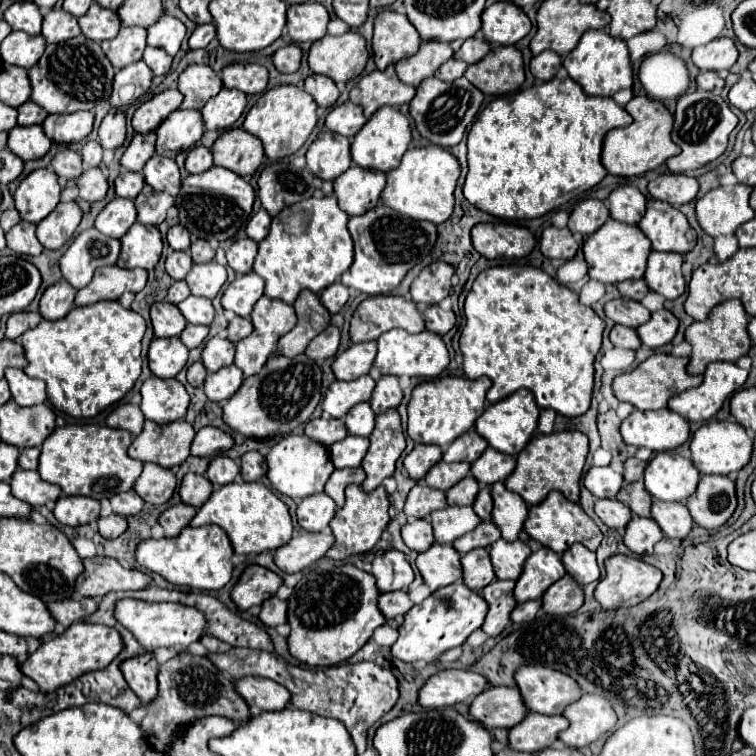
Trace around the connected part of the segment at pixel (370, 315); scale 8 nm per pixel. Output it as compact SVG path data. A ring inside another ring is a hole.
M382 295L364 299L350 321L352 343L376 341L382 333L400 327L408 333L424 331L424 319L416 303L408 297Z

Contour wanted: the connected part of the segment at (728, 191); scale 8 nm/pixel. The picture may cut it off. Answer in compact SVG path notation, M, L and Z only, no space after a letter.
M730 185L716 187L696 201L698 225L710 237L734 235L734 231L754 217L748 205L752 187L750 185Z

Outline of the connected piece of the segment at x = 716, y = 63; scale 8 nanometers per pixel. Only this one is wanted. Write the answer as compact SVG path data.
M718 37L702 47L696 47L692 61L700 71L730 69L738 59L738 49L730 37Z

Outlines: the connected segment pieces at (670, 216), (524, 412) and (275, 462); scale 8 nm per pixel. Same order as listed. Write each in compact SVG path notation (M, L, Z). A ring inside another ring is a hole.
M648 201L638 227L652 241L654 251L688 253L696 245L696 233L682 211L664 201Z
M518 389L518 393L512 393L510 397L506 397L504 401L492 403L486 407L484 415L476 421L476 431L490 443L490 447L494 447L496 451L502 453L510 453L510 455L518 455L528 441L532 439L532 435L536 433L538 427L538 413L540 407L534 401L534 395L526 389Z
M286 435L282 437L266 455L266 463L268 463L268 473L266 477L270 479L272 487L282 493L288 495L292 499L304 499L316 493L324 491L324 485L328 481L328 477L334 471L332 459L330 459L330 451L328 447L312 441L306 435Z

